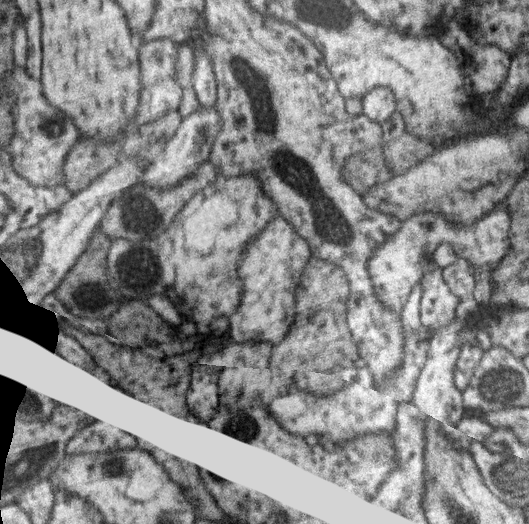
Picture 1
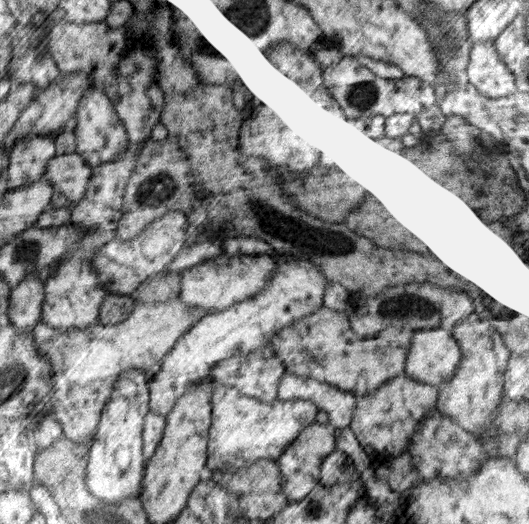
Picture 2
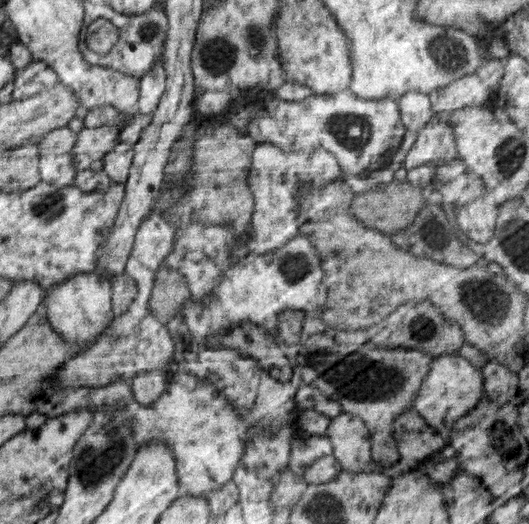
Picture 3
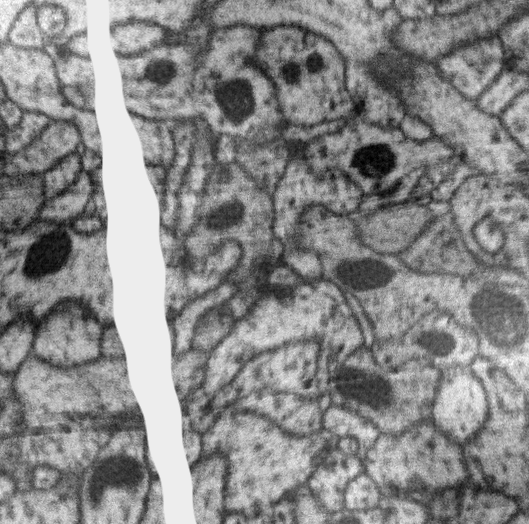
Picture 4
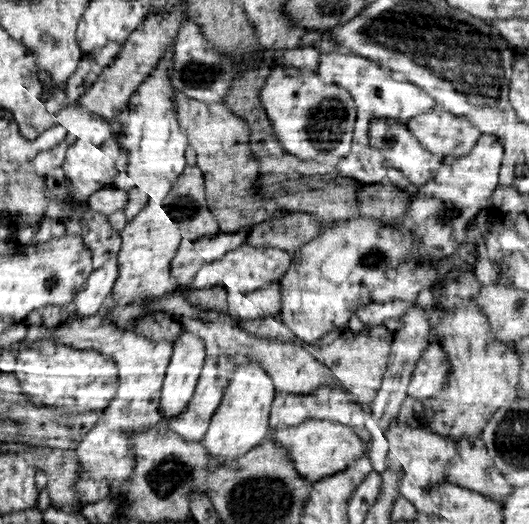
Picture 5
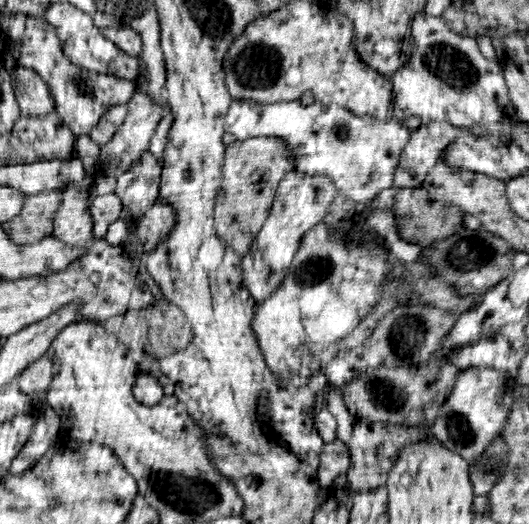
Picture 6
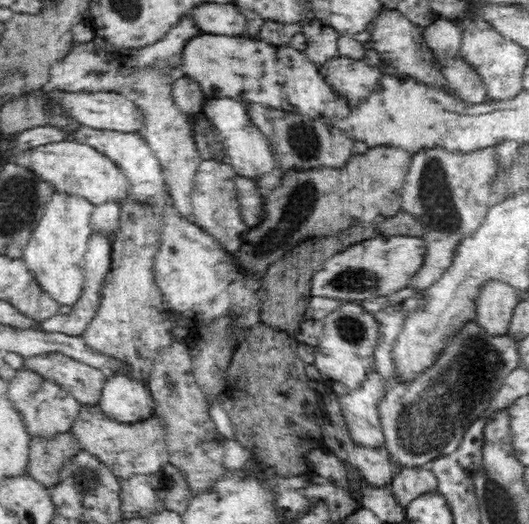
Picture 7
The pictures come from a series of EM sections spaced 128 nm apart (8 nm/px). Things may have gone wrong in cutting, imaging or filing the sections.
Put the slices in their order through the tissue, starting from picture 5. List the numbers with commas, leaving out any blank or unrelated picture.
5, 7, 2, 4, 3, 6, 1

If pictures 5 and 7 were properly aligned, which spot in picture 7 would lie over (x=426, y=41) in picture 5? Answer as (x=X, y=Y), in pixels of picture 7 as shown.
(x=458, y=380)

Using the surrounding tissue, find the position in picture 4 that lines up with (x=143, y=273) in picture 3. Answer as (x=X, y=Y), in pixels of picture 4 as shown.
(x=181, y=322)

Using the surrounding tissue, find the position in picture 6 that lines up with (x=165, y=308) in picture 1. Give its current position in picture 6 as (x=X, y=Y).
(x=399, y=236)

